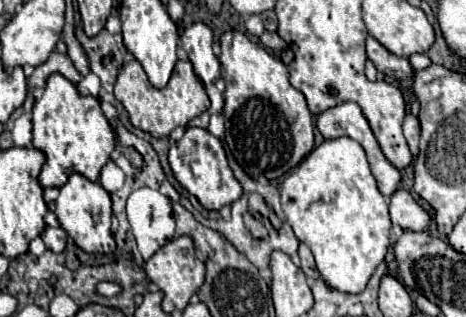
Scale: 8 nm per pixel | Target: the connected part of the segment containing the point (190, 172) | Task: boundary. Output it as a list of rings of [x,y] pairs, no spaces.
[[[188,127],[184,137],[170,147],[168,159],[170,159],[170,167],[174,171],[176,181],[190,195],[194,195],[204,209],[220,211],[224,205],[232,205],[234,201],[238,201],[238,197],[242,197],[242,187],[234,179],[234,175],[228,167],[226,153],[224,153],[224,147],[222,147],[220,139],[210,135],[206,129]]]

